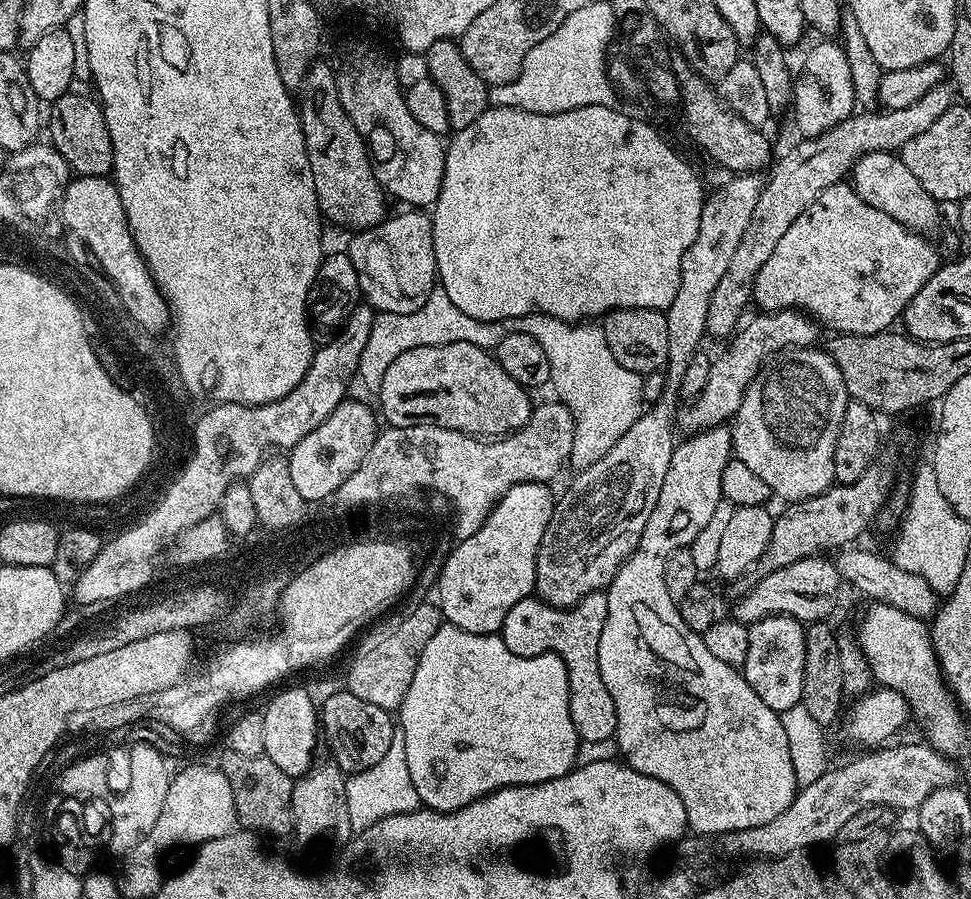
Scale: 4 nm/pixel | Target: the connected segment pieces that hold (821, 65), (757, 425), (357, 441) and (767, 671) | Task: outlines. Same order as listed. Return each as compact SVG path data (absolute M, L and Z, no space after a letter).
M824 38L804 56L800 76L795 77L790 112L796 115L796 128L801 137L820 136L826 130L838 126L847 116L853 115L856 104L854 86L851 85L849 63L841 45Z
M794 347L765 363L750 382L730 424L735 459L746 462L766 482L769 493L773 497L781 496L784 502L814 498L834 483L834 442L838 442L842 414L846 414L850 397L836 363L827 351L819 352L817 348Z
M344 399L336 407L334 414L330 414L330 418L326 418L326 422L318 426L318 430L306 434L306 438L302 438L287 453L286 459L294 490L298 490L298 494L302 494L306 502L336 494L350 474L362 466L367 451L375 442L378 433L377 413L372 413L362 401L352 399Z
M767 616L748 629L750 650L746 650L746 662L742 669L746 682L754 686L754 694L770 706L770 710L782 713L802 698L802 670L806 658L804 641L805 625L793 616Z

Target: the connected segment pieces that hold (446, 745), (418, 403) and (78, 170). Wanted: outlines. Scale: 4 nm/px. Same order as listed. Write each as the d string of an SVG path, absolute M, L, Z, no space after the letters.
M441 623L440 629L426 642L426 650L418 658L418 670L414 670L414 678L410 681L410 690L406 690L406 698L398 710L398 727L405 734L405 756L412 790L416 791L420 804L434 812L453 812L464 808L470 802L481 800L500 788L509 788L519 784L541 784L554 778L562 778L577 767L576 755L580 752L582 741L576 732L574 722L570 718L570 698L568 697L568 671L560 656L547 652L541 656L519 656L506 650L506 642L499 634L483 636L470 634L466 630L454 627L453 624Z
M450 342L449 344L439 344L438 346L418 346L414 350L406 350L406 354L398 354L398 358L394 358L394 362L390 362L390 366L386 369L386 374L382 378L382 386L378 390L378 396L380 396L380 408L379 411L382 413L384 411L384 416L388 419L387 423L394 428L401 428L402 426L414 426L415 424L429 424L430 426L442 426L443 428L449 428L450 430L458 430L459 432L466 432L471 434L479 434L484 438L495 438L504 437L508 433L517 432L522 425L530 418L532 409L534 407L534 400L531 400L529 389L523 388L518 382L514 382L514 378L510 378L510 374L506 374L506 370L502 370L502 366L496 361L495 355L487 348L479 348L478 346L470 346L470 342Z
M70 90L62 98L58 98L51 103L50 108L50 126L46 128L49 132L49 141L53 148L56 148L60 154L67 160L69 169L79 176L108 176L113 166L113 142L110 140L109 128L106 126L103 105L93 96L76 93L76 90Z

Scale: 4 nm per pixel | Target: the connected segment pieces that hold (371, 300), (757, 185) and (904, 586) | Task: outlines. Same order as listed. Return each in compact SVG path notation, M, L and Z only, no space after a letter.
M404 210L401 216L389 215L381 224L353 236L346 251L358 270L360 291L368 307L377 313L414 314L438 284L431 215L424 210Z
M732 174L729 180L709 195L702 206L702 218L698 222L698 234L694 242L682 254L680 263L680 285L678 294L674 294L674 302L664 312L666 318L666 335L668 340L668 363L663 369L665 386L661 397L650 404L620 441L610 444L604 456L593 459L588 469L565 490L559 493L555 501L552 517L546 526L546 534L542 534L542 542L538 546L536 559L535 595L556 608L568 608L578 603L586 594L603 592L618 574L618 570L630 558L630 554L638 546L638 538L642 538L642 529L650 518L650 510L654 510L654 502L658 502L658 490L662 490L662 482L666 478L666 470L670 470L670 458L674 447L674 417L682 397L680 387L682 377L686 375L686 366L692 357L701 351L700 343L706 340L708 307L714 294L714 286L722 282L722 274L726 274L726 266L730 266L730 258L734 250L738 250L738 242L742 242L742 234L746 234L746 226L750 222L750 214L754 214L754 206L758 206L762 180L756 174Z
M845 546L839 549L834 556L834 563L836 568L840 571L840 579L845 585L853 584L862 595L869 596L867 598L869 601L877 604L889 604L898 610L902 610L906 614L917 616L919 620L927 621L929 618L936 615L938 593L928 585L926 578L902 570L897 564L893 564L887 555L879 556L878 553L871 552L868 548L856 547L860 546Z

